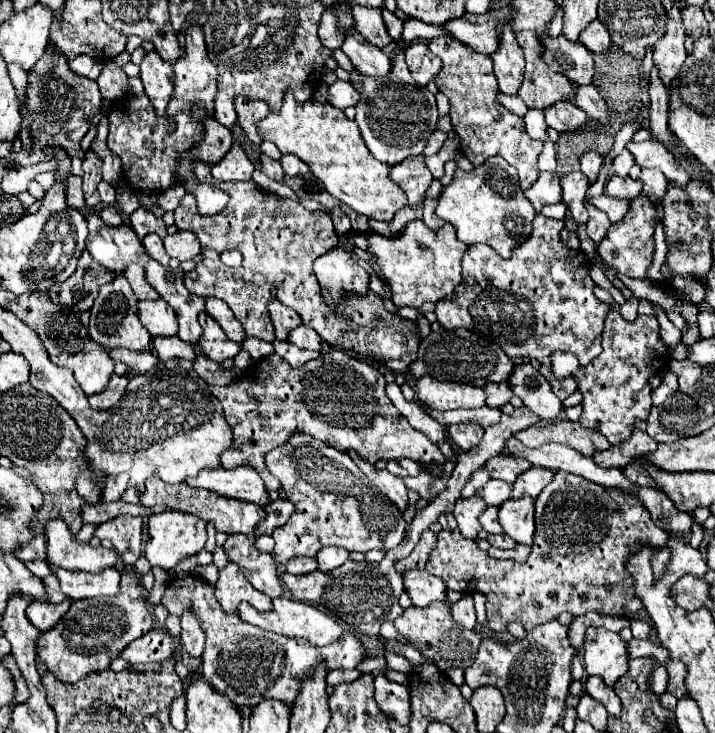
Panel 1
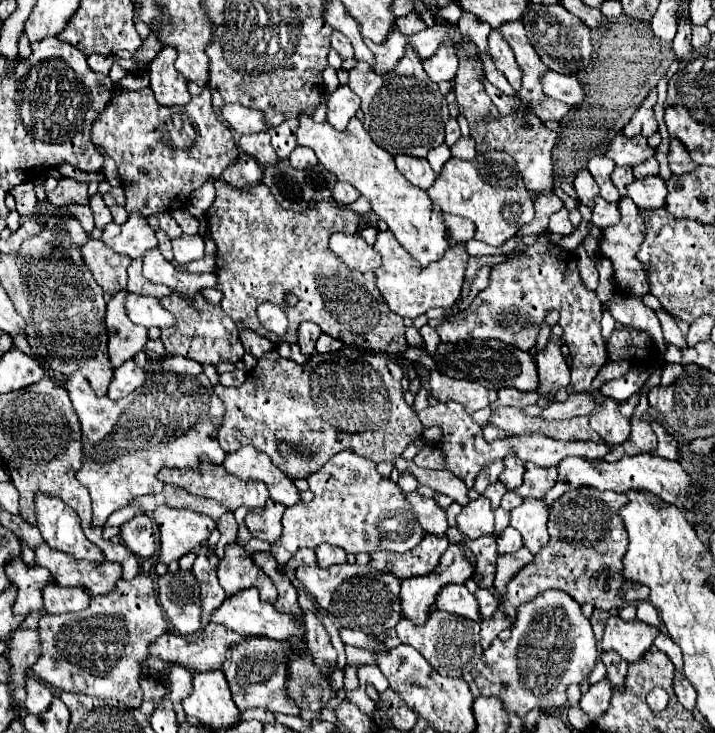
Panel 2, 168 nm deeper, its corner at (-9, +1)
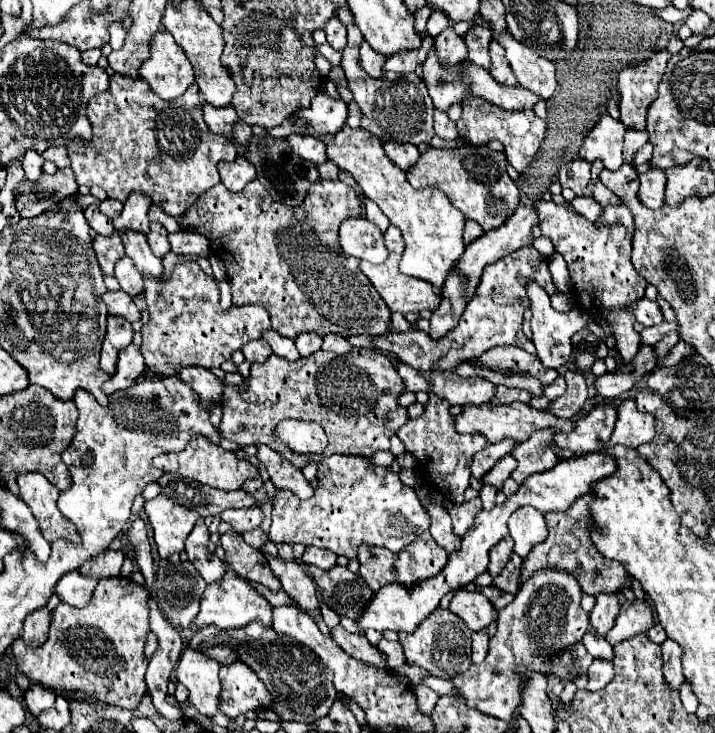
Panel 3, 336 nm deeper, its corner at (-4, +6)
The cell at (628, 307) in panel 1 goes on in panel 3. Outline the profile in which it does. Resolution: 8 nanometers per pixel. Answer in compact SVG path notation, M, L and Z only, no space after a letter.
M647 297L635 301L633 305L629 305L629 311L633 313L633 317L643 325L643 327L653 327L653 325L661 325L663 323L663 315L659 311L657 301L649 301Z

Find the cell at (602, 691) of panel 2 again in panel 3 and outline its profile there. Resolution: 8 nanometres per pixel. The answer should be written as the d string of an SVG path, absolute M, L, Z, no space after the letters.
M593 661L589 667L589 685L587 691L599 691L613 679L613 663L607 661Z

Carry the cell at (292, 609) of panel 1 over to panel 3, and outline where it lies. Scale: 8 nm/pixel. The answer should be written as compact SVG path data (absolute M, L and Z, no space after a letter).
M227 571L221 585L211 585L205 589L201 597L201 611L197 615L195 625L197 627L217 625L221 629L237 629L251 621L261 621L265 627L271 627L271 605L261 593L255 591L253 585L249 585L245 579L237 577L235 573Z

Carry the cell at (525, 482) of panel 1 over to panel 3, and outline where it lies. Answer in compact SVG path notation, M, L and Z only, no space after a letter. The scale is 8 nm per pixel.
M545 429L545 431L535 431L527 441L517 443L513 449L513 457L517 459L519 467L511 473L511 477L521 483L525 481L525 477L533 475L533 473L543 473L553 469L553 465L557 465L557 455L553 451L553 429Z

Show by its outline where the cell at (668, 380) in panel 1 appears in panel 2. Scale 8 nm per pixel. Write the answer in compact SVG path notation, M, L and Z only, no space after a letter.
M664 364L662 366L662 374L660 374L660 378L662 378L662 386L670 386L680 374L682 374L682 370L684 370L684 366L682 364Z

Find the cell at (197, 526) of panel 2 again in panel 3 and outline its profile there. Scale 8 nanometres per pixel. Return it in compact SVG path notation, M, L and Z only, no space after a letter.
M163 495L145 501L145 513L153 527L153 539L163 559L185 549L185 539L199 519L197 511L177 505Z

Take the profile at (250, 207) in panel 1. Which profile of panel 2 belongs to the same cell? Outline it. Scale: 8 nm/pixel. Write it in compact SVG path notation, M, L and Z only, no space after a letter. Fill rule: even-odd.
M224 180L214 182L216 188L216 200L206 212L208 222L208 234L216 242L216 276L218 276L218 290L224 294L222 308L224 312L234 320L246 322L254 332L262 334L274 344L280 342L298 342L298 326L308 320L322 328L324 334L338 338L340 342L348 346L358 346L360 350L370 352L386 352L386 354L402 354L408 348L408 342L404 338L404 322L398 314L394 314L386 302L382 300L382 294L374 284L368 284L364 280L362 272L350 270L338 256L332 254L328 248L328 240L334 232L346 232L354 234L360 230L362 214L356 214L344 206L340 206L334 198L320 200L312 210L306 212L292 212L284 210L274 196L270 194L266 184L254 186L250 192L240 192L238 188L232 188ZM286 294L294 294L298 298L296 306L288 306ZM262 302L272 302L280 306L288 316L288 330L284 336L278 336L274 332L268 332L256 318L256 308Z

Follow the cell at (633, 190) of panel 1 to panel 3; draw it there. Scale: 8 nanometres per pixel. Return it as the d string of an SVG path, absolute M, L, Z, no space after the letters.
M649 169L639 175L639 201L649 209L661 209L665 197L665 171Z

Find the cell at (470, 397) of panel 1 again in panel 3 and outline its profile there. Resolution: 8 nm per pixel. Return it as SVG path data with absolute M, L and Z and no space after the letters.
M431 371L431 391L445 397L449 405L481 405L495 395L495 385L483 377L459 377L449 371Z

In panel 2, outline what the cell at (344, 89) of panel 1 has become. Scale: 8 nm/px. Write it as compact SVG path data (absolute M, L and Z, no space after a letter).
M338 86L326 96L326 106L326 122L336 130L346 130L350 118L360 108L360 98L348 86Z

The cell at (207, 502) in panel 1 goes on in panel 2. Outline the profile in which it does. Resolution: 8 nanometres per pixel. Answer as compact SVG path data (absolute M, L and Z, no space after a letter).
M202 458L202 466L198 470L180 470L180 468L162 468L158 472L158 478L164 484L174 484L180 486L184 490L188 490L190 494L196 496L204 496L204 498L212 498L216 502L220 502L222 506L226 506L230 512L234 512L240 506L248 506L248 508L264 508L266 500L270 498L266 484L264 482L242 482L240 478L234 478L232 474L226 474L226 470L222 470L220 464L212 464L206 462L206 458Z

